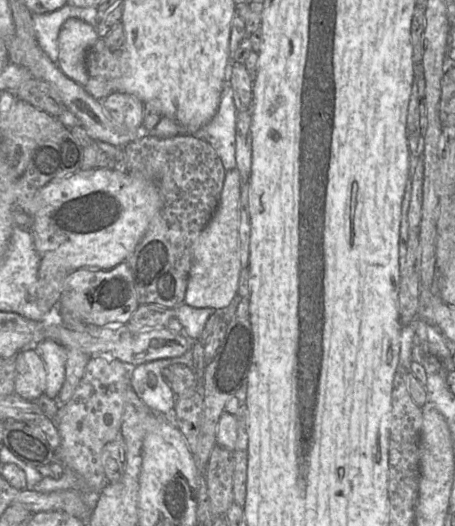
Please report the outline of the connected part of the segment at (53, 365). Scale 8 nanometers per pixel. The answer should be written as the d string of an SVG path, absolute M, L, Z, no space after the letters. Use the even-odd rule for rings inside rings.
M44 340L33 349L42 359L46 369L44 394L56 399L65 379L66 348L52 340Z

